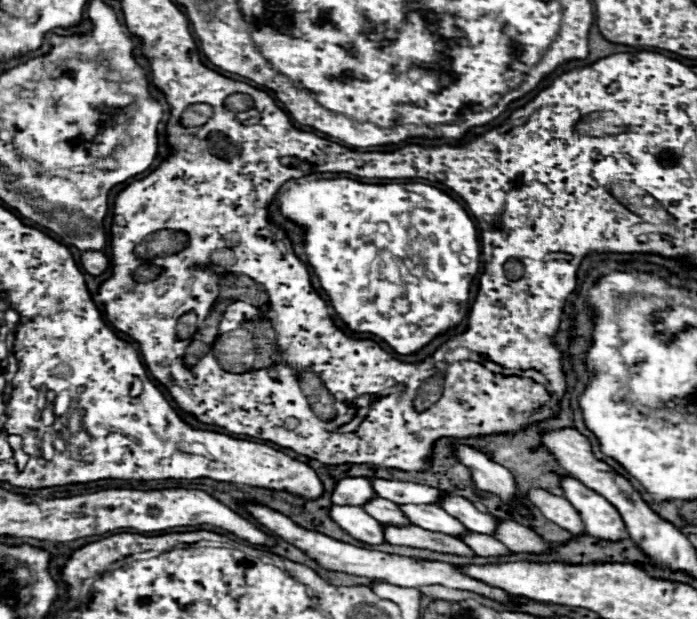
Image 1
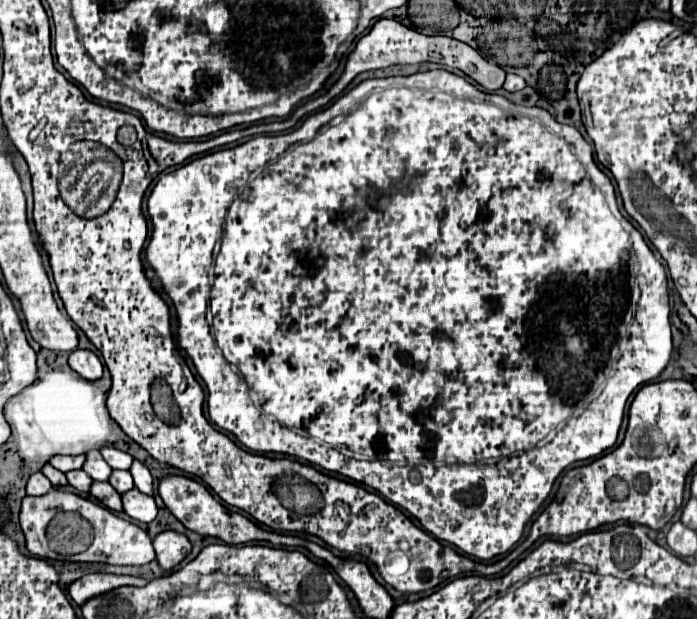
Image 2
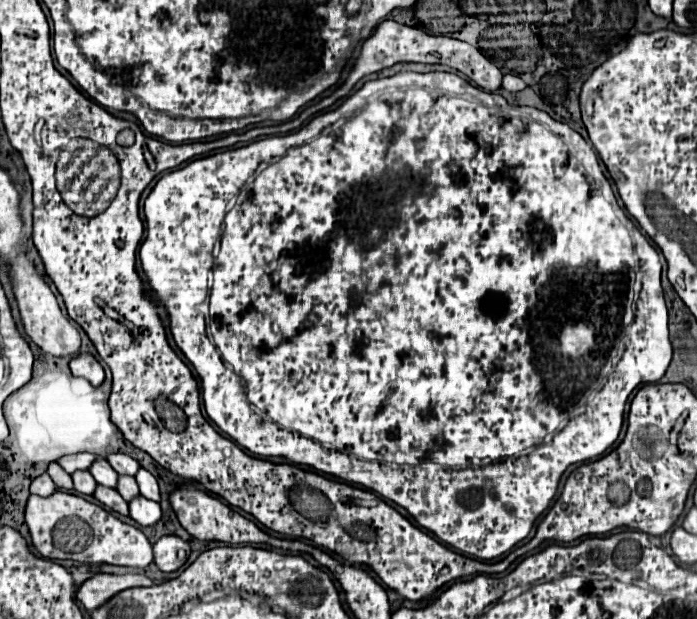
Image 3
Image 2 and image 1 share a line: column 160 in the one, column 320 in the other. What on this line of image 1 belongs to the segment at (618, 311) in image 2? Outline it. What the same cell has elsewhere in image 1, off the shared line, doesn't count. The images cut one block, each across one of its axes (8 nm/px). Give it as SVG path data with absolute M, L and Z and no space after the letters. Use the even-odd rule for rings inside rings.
M312 172L304 178L291 179L287 181L278 194L276 194L276 203L278 210L282 214L282 218L294 222L296 220L296 226L300 228L300 238L302 238L302 248L304 248L304 254L306 254L306 260L308 260L308 266L310 270L320 278L320 286L324 290L324 294L328 296L328 300L332 302L332 308L336 312L336 316L354 332L370 332L370 334L398 334L400 336L440 336L440 334L446 334L450 332L452 328L456 328L468 314L470 310L470 286L472 282L476 280L476 276L480 274L480 268L482 268L482 262L480 262L480 242L478 242L478 230L476 230L476 224L474 220L470 218L470 214L460 206L460 202L456 202L452 196L448 196L446 192L434 188L434 186L426 186L426 184L368 184L364 186L362 182L356 182L352 178L323 178L318 172ZM302 212L302 216L300 216ZM377 260L381 261L382 267L379 267L380 272L388 272L388 276L380 276L380 280L392 280L392 282L402 282L406 280L408 282L408 300L410 300L410 314L406 314L406 318L402 316L390 316L390 320L384 320L376 310L374 310L374 304L371 302L371 295L377 295L376 301L379 304L383 304L384 307L389 307L396 297L399 295L394 293L391 284L398 285L396 283L390 283L387 281L375 281L375 288L372 292L368 291L371 280L377 278L375 273L377 268L372 268L373 263L377 263ZM416 274L416 276L414 276ZM372 276L372 277L371 277ZM406 276L406 278L404 278ZM379 283L389 283L380 285ZM389 289L389 292L387 291ZM385 290L385 291L384 291ZM402 322L410 322L414 326L400 326ZM418 324L418 326L416 326Z

